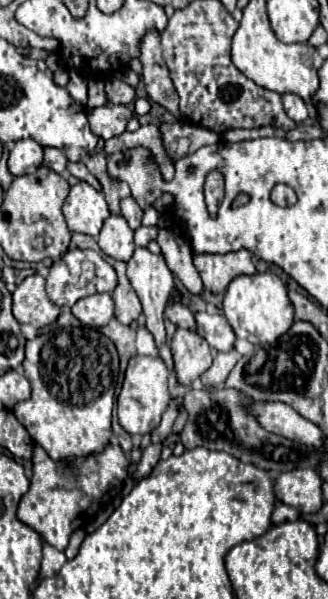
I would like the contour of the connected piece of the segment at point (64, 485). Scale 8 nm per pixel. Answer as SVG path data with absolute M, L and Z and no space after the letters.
M118 444L106 446L104 452L92 454L88 458L66 458L54 462L40 446L34 448L34 476L30 480L30 490L22 496L18 506L18 518L32 530L36 530L42 540L58 550L66 550L74 524L94 516L110 488L116 484L116 494L120 492L128 476L128 458Z

